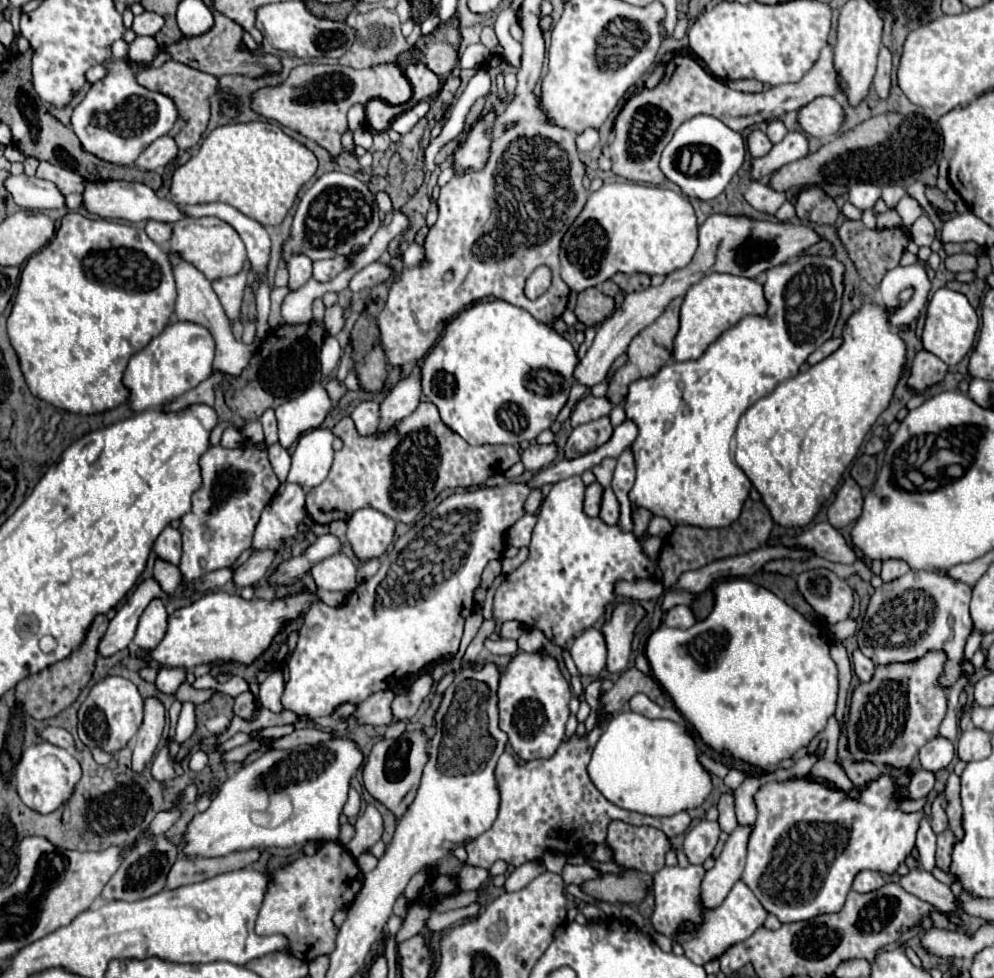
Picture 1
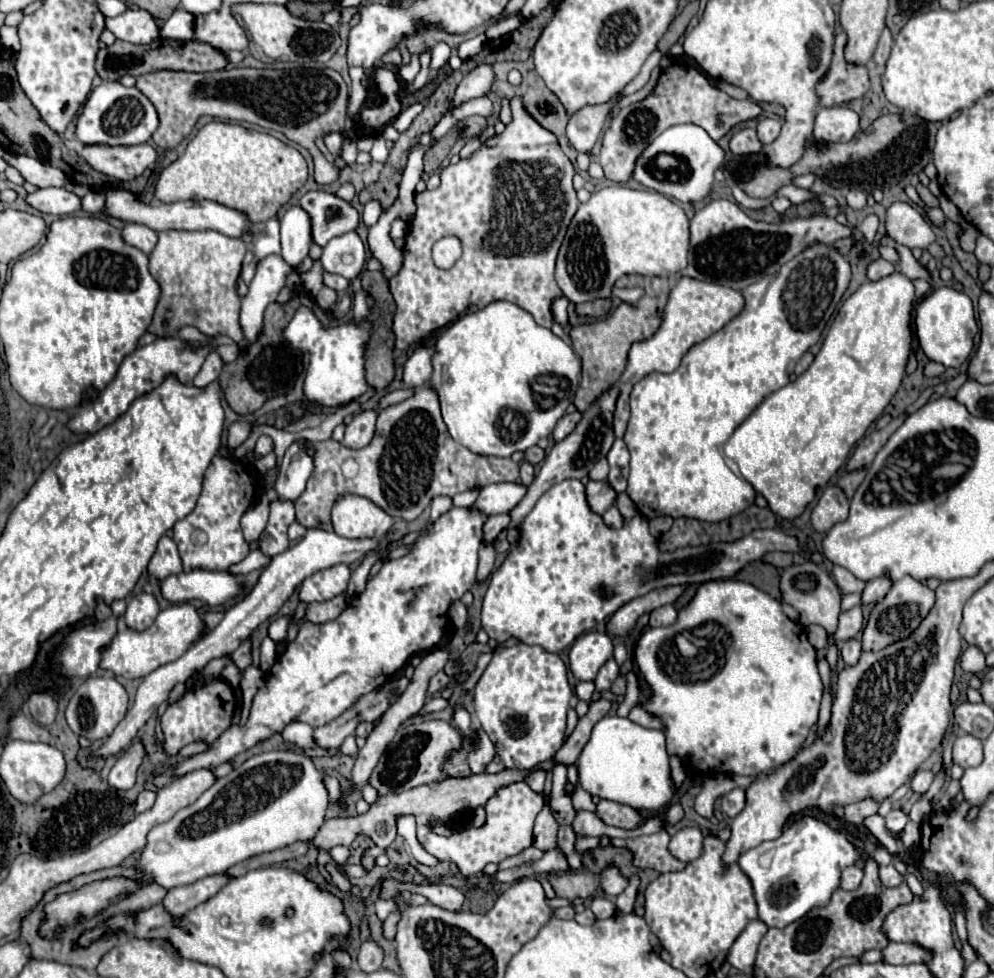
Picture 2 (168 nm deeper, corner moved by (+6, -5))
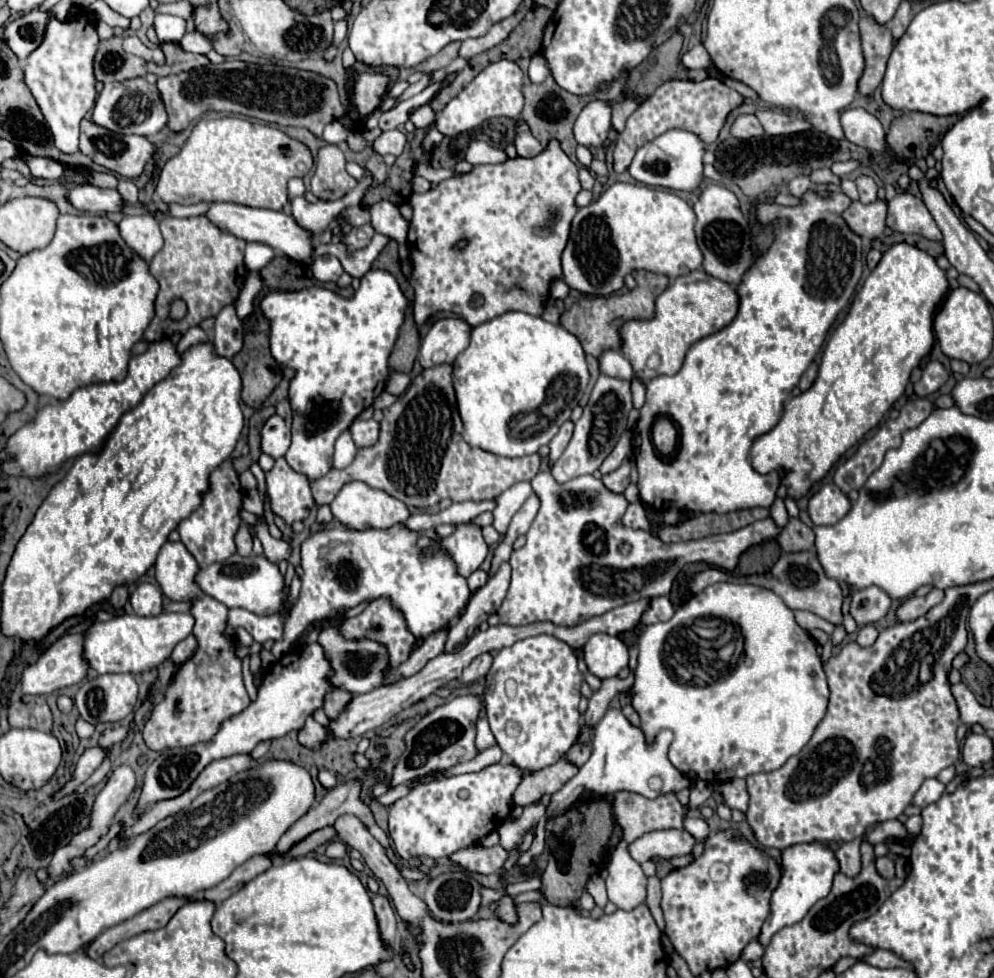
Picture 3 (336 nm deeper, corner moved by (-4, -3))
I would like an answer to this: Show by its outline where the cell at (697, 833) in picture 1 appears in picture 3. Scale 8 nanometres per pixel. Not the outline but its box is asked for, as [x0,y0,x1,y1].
[629,830,695,876]

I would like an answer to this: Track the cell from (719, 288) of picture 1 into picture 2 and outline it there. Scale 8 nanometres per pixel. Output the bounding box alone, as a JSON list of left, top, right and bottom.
[615,276,745,438]

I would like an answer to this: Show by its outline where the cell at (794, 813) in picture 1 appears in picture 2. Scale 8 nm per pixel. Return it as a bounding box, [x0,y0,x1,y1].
[737,816,861,928]

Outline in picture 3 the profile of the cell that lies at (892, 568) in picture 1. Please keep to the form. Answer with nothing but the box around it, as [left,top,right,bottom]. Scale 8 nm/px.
[851,586,893,626]

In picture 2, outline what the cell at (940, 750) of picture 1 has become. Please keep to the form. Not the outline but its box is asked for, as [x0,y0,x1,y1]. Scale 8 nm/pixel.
[911,770,933,796]

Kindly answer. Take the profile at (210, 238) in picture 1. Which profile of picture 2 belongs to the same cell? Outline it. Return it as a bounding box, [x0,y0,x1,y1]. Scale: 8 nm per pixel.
[147,230,247,342]

